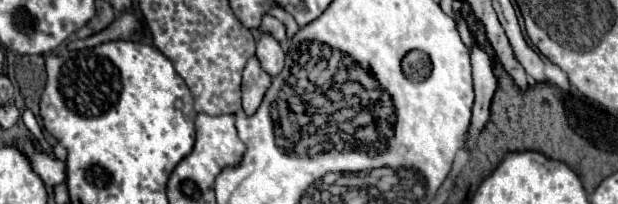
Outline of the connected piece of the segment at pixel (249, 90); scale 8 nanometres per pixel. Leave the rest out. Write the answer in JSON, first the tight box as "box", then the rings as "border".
{"box":[242,56,270,114],"border":[[[252,56],[244,68],[244,76],[242,76],[242,104],[244,104],[244,112],[246,114],[254,114],[270,86],[270,76],[268,72],[262,68],[260,60],[256,56]]]}

